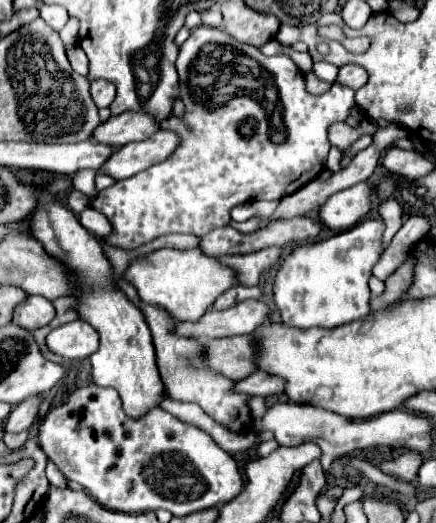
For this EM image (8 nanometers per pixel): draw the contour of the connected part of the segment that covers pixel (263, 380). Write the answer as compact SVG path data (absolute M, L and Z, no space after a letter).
M262 370L236 382L236 392L244 392L250 396L274 396L274 394L278 396L278 394L284 394L284 388L286 388L286 382L282 378Z

